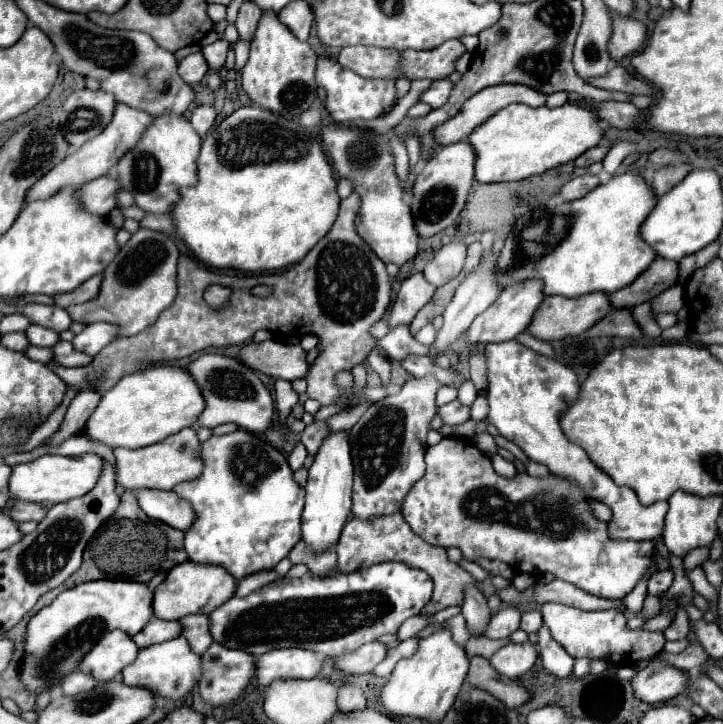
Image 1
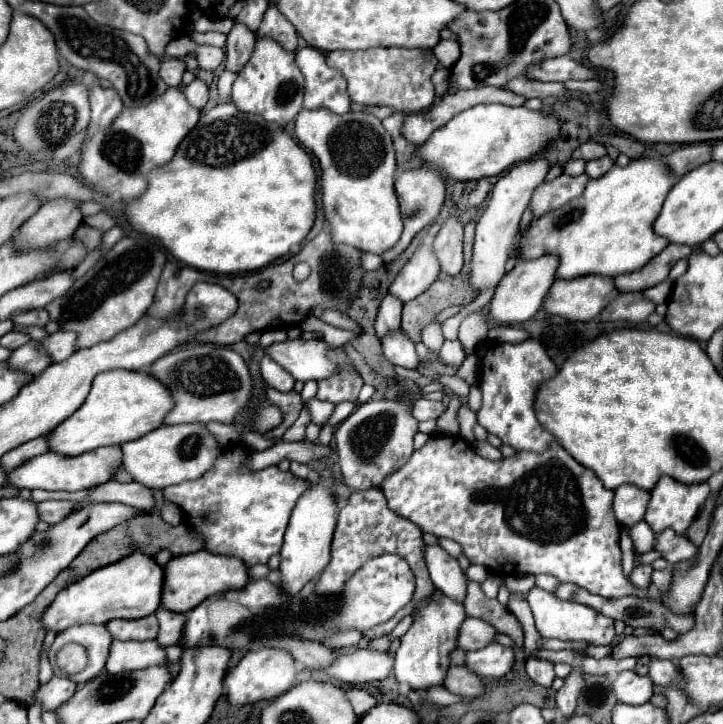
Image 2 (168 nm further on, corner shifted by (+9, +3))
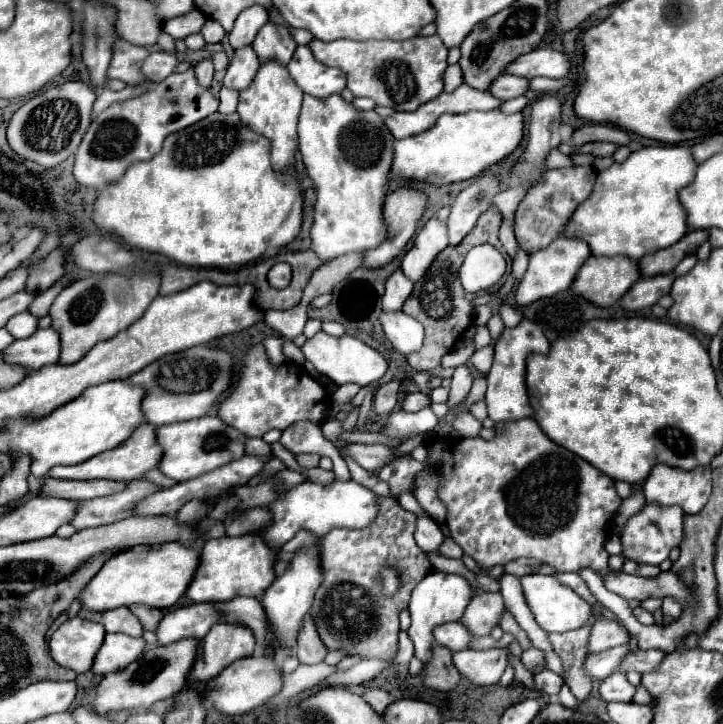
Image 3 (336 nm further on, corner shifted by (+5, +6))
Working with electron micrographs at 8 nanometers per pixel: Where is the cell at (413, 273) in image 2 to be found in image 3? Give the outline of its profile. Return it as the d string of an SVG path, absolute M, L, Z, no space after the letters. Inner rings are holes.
M431 218L421 232L415 236L413 246L405 252L403 260L401 260L401 268L403 272L417 282L423 276L423 270L427 270L427 264L433 262L435 254L439 254L439 250L449 246L449 238L447 238L447 224L441 222L439 218Z

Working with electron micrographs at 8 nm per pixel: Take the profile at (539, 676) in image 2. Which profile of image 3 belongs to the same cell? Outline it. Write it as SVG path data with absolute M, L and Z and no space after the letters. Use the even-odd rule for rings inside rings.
M543 670L543 674L537 674L535 676L535 684L545 692L545 694L551 694L551 696L557 696L561 686L563 686L563 678L559 678L555 672L551 670Z

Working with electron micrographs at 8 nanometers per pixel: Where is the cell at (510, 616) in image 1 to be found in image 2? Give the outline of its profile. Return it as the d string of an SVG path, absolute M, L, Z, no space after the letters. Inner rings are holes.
M467 617L459 629L459 647L467 651L477 651L489 645L497 637L497 629L483 621L483 619L473 619Z

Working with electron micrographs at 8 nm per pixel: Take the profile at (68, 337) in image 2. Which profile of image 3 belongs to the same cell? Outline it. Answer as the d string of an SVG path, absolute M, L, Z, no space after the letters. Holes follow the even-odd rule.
M51 328L37 330L29 338L15 340L1 352L1 356L3 362L23 366L27 372L41 370L59 360L59 334Z

